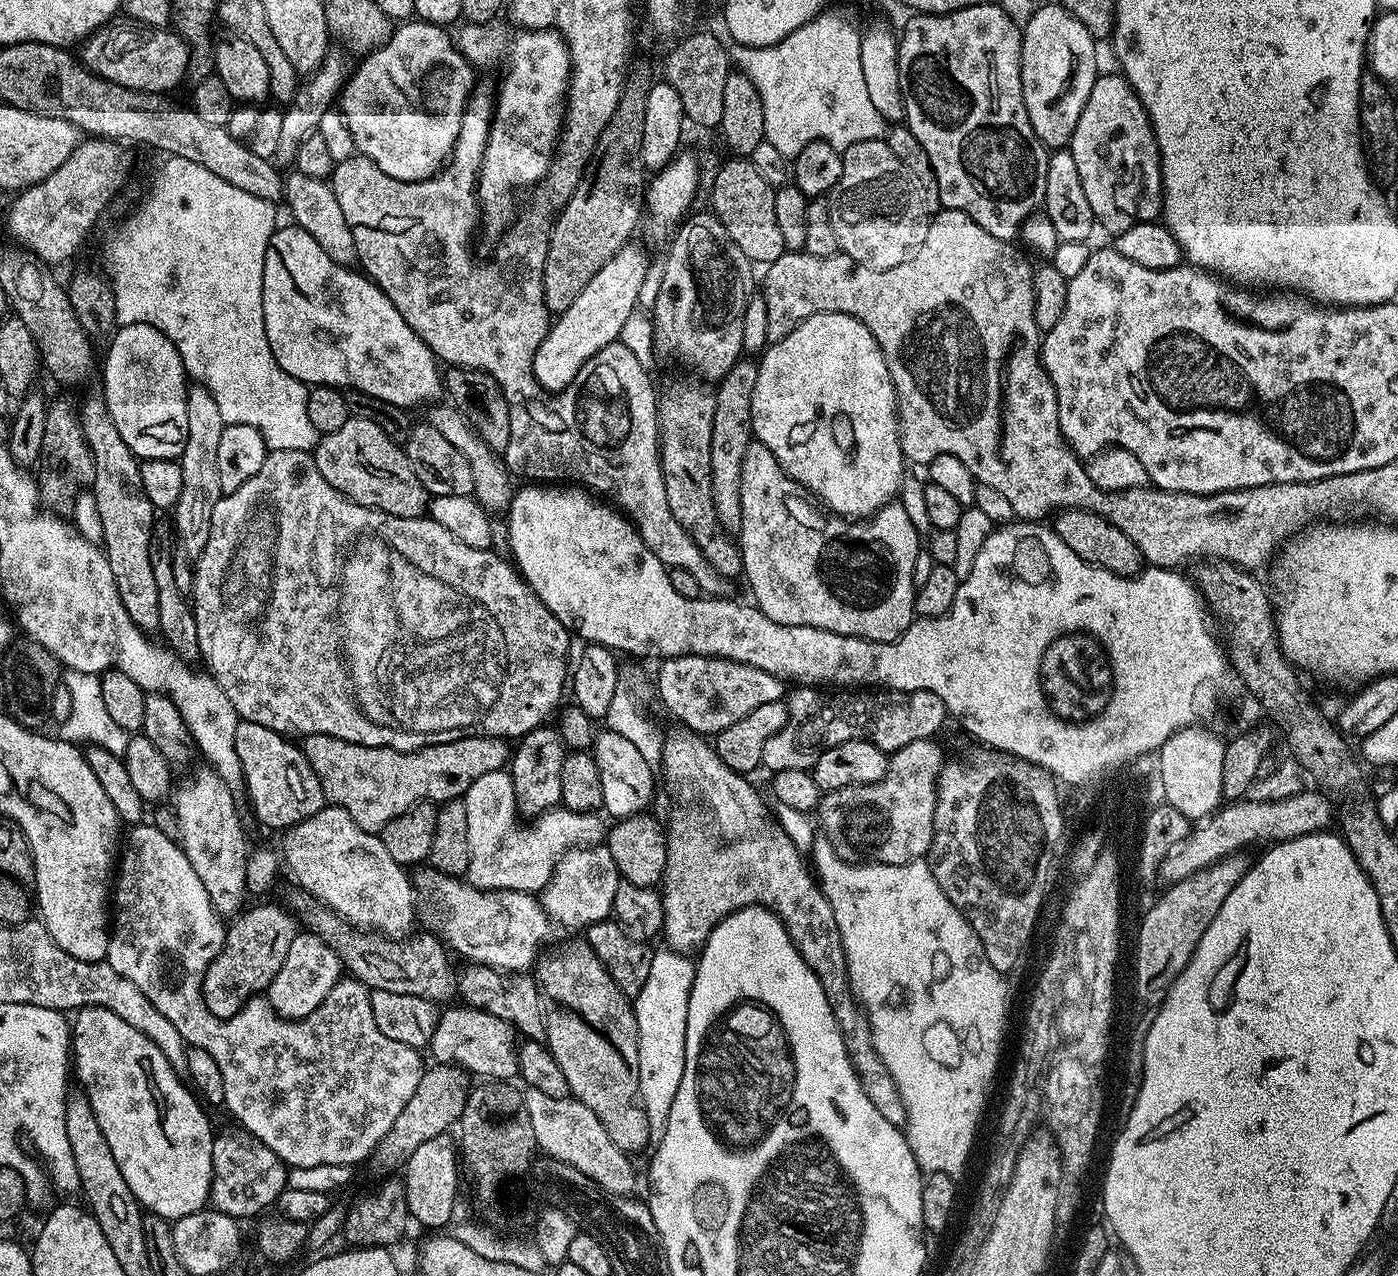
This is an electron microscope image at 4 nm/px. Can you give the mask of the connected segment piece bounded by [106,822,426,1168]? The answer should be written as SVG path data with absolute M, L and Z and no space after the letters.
M141 822L131 829L128 836L128 849L123 852L118 860L118 875L114 880L114 915L110 920L110 935L108 938L108 955L106 963L118 970L122 978L130 978L154 1006L158 1006L158 1011L166 1014L170 1022L174 1022L174 1027L178 1029L178 1034L182 1034L184 1043L194 1047L206 1050L214 1062L218 1062L218 1070L222 1070L222 1086L226 1086L223 1107L228 1108L228 1112L237 1120L239 1127L252 1136L255 1140L261 1140L267 1148L274 1150L278 1158L288 1168L297 1168L298 1166L338 1166L339 1164L350 1164L359 1166L360 1163L367 1161L372 1152L386 1137L386 1132L390 1130L394 1122L398 1119L398 1114L406 1107L406 1102L410 1101L411 1095L418 1089L418 1082L422 1078L426 1064L420 1061L421 1053L417 1049L406 1046L402 1042L394 1042L394 1038L386 1038L382 1030L374 1022L374 1012L370 1010L370 989L360 984L353 978L341 978L326 994L322 1006L314 1010L304 1020L284 1020L270 1006L270 1002L263 997L255 996L249 999L243 1009L237 1016L223 1020L217 1013L207 1009L203 996L196 996L196 984L203 984L203 978L208 966L212 960L220 953L226 938L226 926L220 917L216 908L210 902L206 888L202 880L195 873L190 865L190 860L186 858L184 849L180 847L177 841L166 837L162 831L154 827L150 822Z

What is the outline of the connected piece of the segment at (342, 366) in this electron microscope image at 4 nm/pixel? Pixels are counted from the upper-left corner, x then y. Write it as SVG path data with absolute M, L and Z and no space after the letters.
M280 226L272 233L262 274L262 314L266 338L278 366L303 384L341 390L353 388L362 394L370 394L370 398L382 398L382 402L390 402L405 410L439 401L442 371L435 354L422 338L418 338L406 318L398 314L394 302L386 298L383 290L359 271L352 271L356 270L334 262L334 258L330 258L330 254L306 234L306 230Z

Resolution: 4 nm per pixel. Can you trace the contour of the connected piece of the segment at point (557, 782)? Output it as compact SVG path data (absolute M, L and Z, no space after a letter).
M541 726L530 730L519 737L517 746L510 756L510 771L514 782L514 794L516 795L516 811L521 817L538 818L543 812L549 812L551 808L560 804L562 794L562 762L566 755L566 749L560 737L559 727Z

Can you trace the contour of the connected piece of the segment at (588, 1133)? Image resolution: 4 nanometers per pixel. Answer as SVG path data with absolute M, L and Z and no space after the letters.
M525 1087L522 1095L526 1114L530 1114L530 1126L534 1126L534 1138L537 1149L545 1157L566 1162L586 1178L615 1196L626 1196L635 1193L636 1172L632 1169L629 1153L618 1150L614 1142L608 1140L606 1126L594 1114L594 1110L583 1106L566 1107L558 1098L550 1098L541 1090Z

